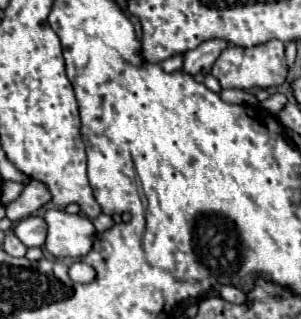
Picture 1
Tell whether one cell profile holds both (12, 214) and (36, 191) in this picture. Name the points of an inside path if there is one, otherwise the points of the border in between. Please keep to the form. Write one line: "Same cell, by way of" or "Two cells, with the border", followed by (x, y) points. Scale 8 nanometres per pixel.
Same cell, by way of (28, 205)

